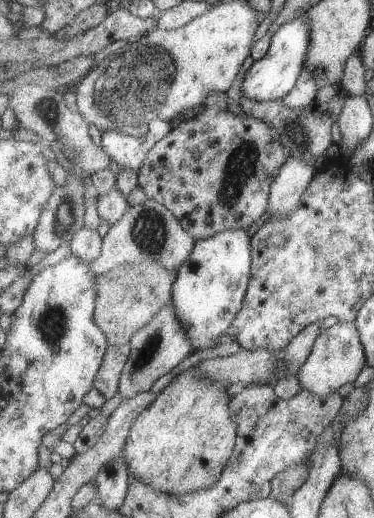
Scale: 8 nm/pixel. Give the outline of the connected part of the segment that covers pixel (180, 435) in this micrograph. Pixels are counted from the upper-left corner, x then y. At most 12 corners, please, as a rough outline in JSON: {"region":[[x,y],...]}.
{"region":[[179,373],[130,430],[133,479],[212,487],[236,448],[233,387]]}

